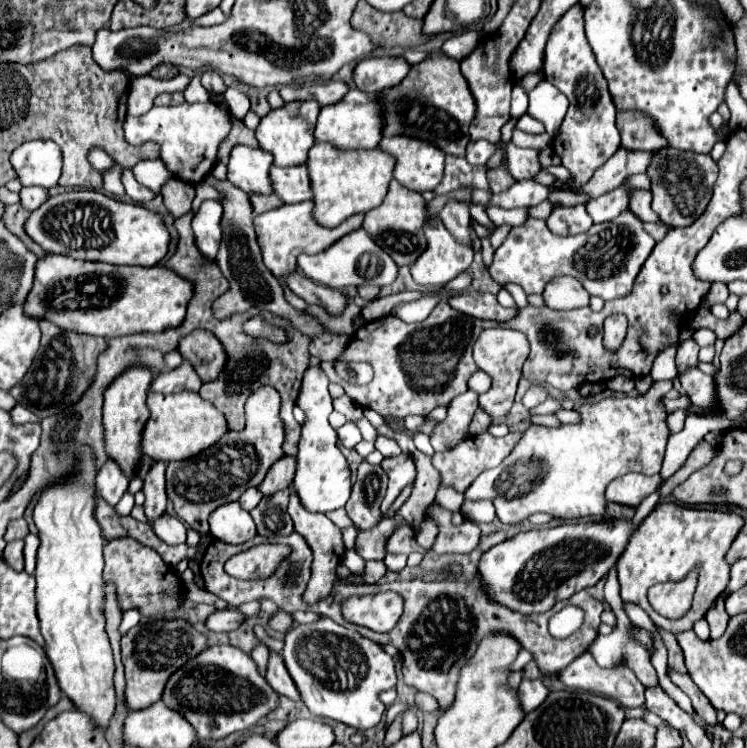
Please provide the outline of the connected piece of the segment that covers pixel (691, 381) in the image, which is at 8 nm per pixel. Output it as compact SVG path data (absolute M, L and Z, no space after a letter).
M686 368L678 374L678 380L694 406L712 406L712 376L702 374L698 368Z

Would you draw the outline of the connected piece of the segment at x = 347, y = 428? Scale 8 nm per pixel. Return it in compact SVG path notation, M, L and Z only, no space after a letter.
M344 424L342 428L338 428L338 438L346 448L354 448L362 440L362 434L356 424Z

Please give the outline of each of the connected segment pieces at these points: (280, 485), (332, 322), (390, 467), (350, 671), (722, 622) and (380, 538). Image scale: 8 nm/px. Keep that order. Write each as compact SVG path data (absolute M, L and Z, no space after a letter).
M284 456L282 460L278 460L270 470L266 480L258 486L258 490L262 492L262 496L272 496L278 490L284 490L292 484L294 480L294 472L296 472L296 458L294 456Z
M348 304L340 316L328 316L328 322L324 326L336 330L336 332L348 332L348 334L354 334L354 328L352 328L352 320L354 316L360 314L360 306L356 304Z
M402 452L400 456L394 456L394 458L384 458L380 466L388 476L388 492L386 492L386 498L382 504L382 512L388 512L388 508L394 504L398 494L414 482L416 466L414 466L412 456L406 452Z
M322 616L312 624L296 624L286 632L282 658L302 702L314 716L330 718L356 730L368 730L382 720L386 706L378 696L394 688L396 674L392 656L376 642Z
M718 598L716 604L712 604L712 608L706 614L706 620L710 624L710 638L720 638L726 630L728 620L730 620L728 612L724 610L724 600L722 598Z
M400 516L382 518L382 522L379 522L372 532L358 532L356 552L362 558L372 556L372 560L384 560L387 539L400 526L400 522L404 522L404 518L400 518Z

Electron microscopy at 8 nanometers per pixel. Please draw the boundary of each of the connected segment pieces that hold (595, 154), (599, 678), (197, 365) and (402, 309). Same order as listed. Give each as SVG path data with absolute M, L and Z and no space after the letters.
M574 4L552 26L544 52L544 78L548 78L570 102L564 118L564 134L560 126L560 132L554 138L554 152L562 158L562 166L566 166L574 174L574 184L568 186L570 190L574 190L580 184L586 184L594 170L600 168L600 164L604 164L620 148L616 110L612 108L608 82L584 34L582 4Z
M584 652L560 672L560 682L568 688L594 692L620 702L622 706L642 706L644 686L628 668L600 668L590 652Z
M196 330L180 340L178 352L192 364L202 382L214 380L224 370L224 350L208 330Z
M453 292L439 293L433 296L426 296L411 303L397 305L393 309L393 314L407 323L418 323L424 321L432 312L434 307L442 299L453 295Z

